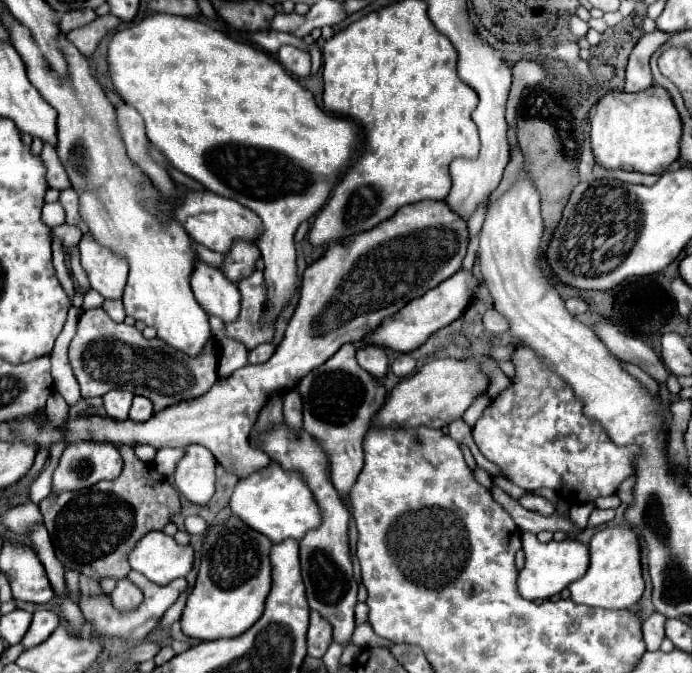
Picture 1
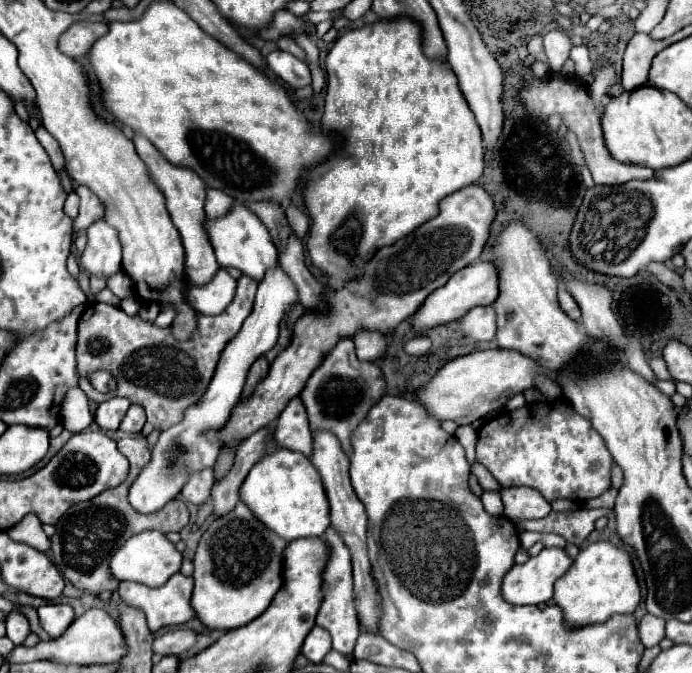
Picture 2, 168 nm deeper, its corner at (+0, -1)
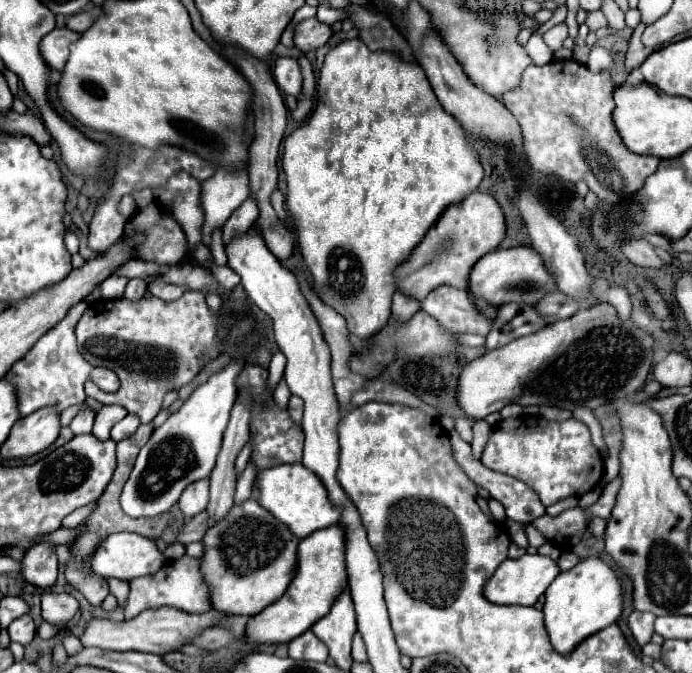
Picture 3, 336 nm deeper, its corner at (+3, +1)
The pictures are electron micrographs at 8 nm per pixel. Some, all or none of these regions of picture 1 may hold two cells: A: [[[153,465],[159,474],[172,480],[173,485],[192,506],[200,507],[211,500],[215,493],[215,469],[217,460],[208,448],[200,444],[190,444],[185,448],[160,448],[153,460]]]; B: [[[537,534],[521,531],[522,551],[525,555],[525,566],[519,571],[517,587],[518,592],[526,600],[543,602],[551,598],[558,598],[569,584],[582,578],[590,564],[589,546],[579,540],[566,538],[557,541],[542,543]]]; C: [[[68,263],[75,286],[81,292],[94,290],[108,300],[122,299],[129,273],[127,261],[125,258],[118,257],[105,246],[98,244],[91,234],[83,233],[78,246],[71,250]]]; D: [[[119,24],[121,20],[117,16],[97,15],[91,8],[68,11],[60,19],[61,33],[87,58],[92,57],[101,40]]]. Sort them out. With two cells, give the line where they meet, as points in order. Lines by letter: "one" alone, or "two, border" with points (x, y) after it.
A: two, border (186, 449), (177, 462), (172, 479)
B: one
C: two, border (77, 247), (79, 262), (86, 274), (91, 289)
D: two, border (97, 15), (92, 21), (64, 34)

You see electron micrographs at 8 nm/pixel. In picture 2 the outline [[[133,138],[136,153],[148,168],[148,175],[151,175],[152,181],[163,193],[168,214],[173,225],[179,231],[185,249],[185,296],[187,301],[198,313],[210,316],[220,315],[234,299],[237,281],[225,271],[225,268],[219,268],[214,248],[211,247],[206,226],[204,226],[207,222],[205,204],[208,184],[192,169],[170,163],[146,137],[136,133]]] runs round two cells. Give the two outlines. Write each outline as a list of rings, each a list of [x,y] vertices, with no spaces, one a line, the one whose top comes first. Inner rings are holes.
[[[136,133],[133,138],[136,153],[138,153],[140,159],[148,168],[148,175],[151,175],[151,179],[156,187],[163,193],[168,214],[172,219],[173,225],[179,231],[185,249],[186,282],[190,282],[195,286],[205,286],[205,284],[213,280],[213,277],[219,270],[219,263],[217,258],[215,258],[214,248],[211,247],[206,226],[204,226],[205,222],[207,222],[205,204],[208,184],[192,169],[170,163],[146,137]]]
[[[219,268],[213,280],[205,286],[195,286],[186,282],[185,296],[196,312],[215,316],[220,315],[230,305],[236,289],[237,281],[225,268]]]

